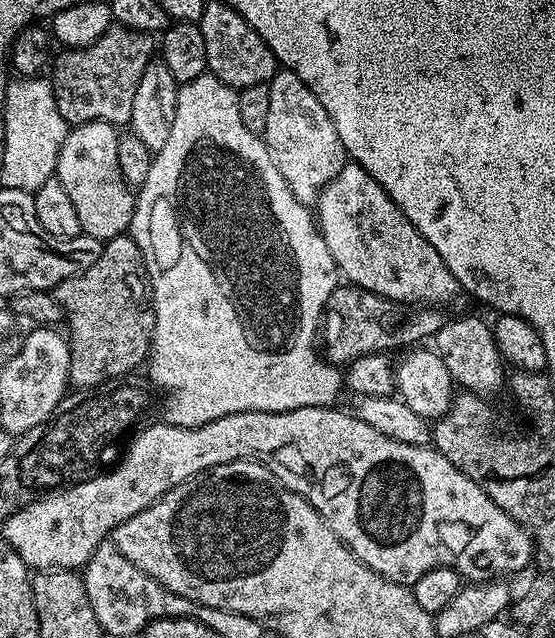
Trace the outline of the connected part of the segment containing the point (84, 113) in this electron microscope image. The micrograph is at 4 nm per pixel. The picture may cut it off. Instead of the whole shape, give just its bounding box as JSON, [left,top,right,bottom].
[49,24,157,127]

